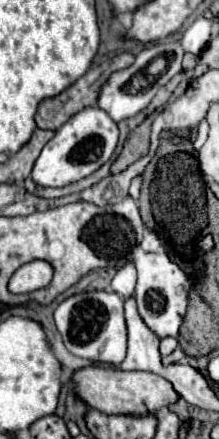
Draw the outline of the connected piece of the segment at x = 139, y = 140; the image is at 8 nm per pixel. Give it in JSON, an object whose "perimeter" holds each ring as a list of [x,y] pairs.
{"perimeter":[[[149,115],[135,131],[129,133],[125,145],[123,145],[123,151],[119,153],[119,157],[113,161],[111,165],[111,173],[121,173],[125,171],[131,163],[135,163],[137,159],[141,159],[147,149],[149,149],[149,133],[151,133],[151,123],[153,123],[153,115]]]}

